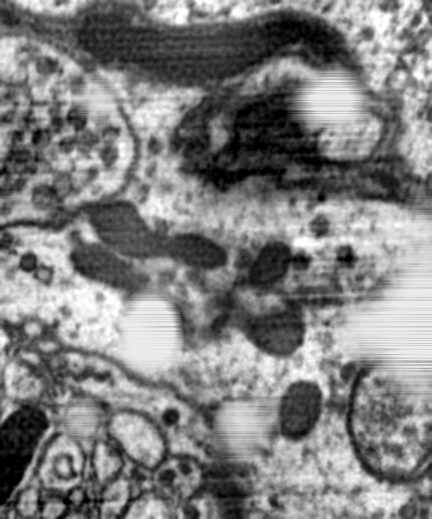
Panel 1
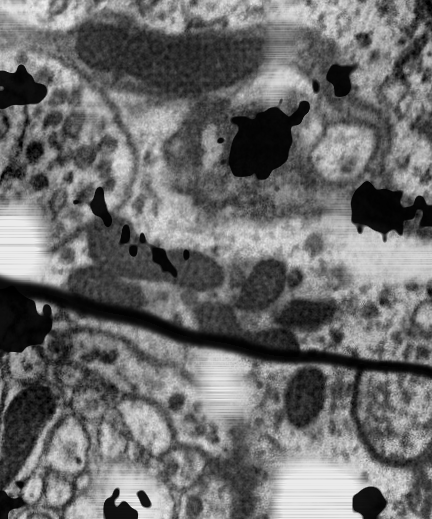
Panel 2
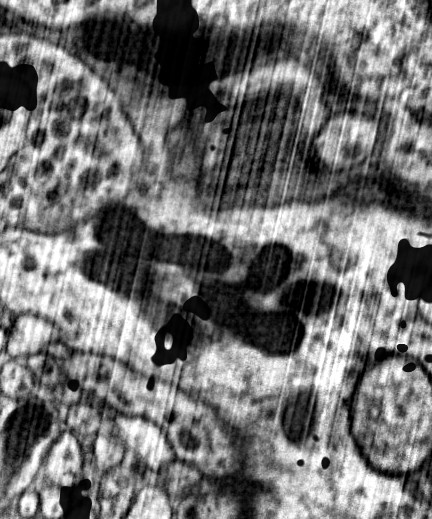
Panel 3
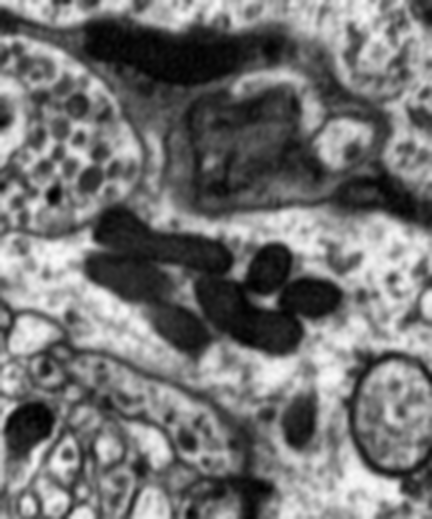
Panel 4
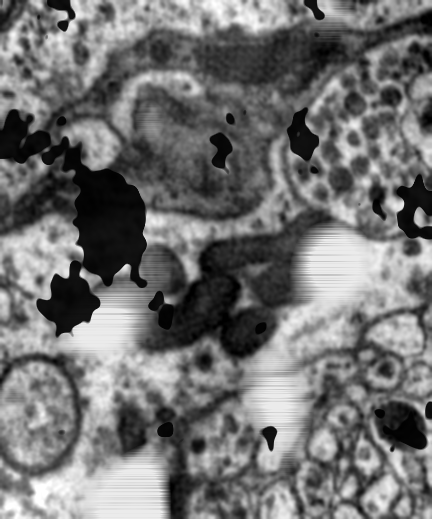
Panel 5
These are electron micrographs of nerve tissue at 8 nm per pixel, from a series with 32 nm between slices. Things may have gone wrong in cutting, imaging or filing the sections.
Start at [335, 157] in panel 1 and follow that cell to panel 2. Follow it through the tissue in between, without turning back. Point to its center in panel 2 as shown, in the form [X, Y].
[346, 151]

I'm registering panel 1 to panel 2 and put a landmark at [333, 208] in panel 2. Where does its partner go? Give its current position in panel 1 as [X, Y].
[339, 191]

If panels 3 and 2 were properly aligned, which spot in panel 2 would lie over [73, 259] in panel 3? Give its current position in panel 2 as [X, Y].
[66, 281]

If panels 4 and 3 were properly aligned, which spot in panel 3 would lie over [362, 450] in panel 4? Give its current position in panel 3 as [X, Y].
[362, 450]

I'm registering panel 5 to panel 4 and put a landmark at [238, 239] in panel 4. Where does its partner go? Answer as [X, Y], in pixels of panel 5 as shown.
[193, 239]

